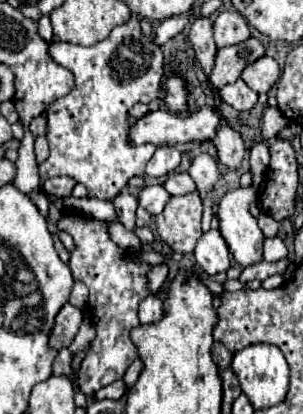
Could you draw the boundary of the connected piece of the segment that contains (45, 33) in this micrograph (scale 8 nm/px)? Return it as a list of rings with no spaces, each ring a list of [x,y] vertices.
[[[42,16],[38,20],[38,33],[47,42],[53,42],[53,29],[48,16]]]

